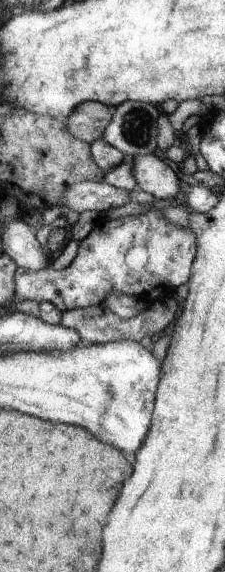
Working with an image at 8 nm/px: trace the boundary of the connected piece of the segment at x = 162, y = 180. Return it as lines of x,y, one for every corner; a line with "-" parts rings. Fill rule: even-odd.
155,154
135,155
132,159
132,173
138,190
150,193
156,199
170,199
180,191
178,175

